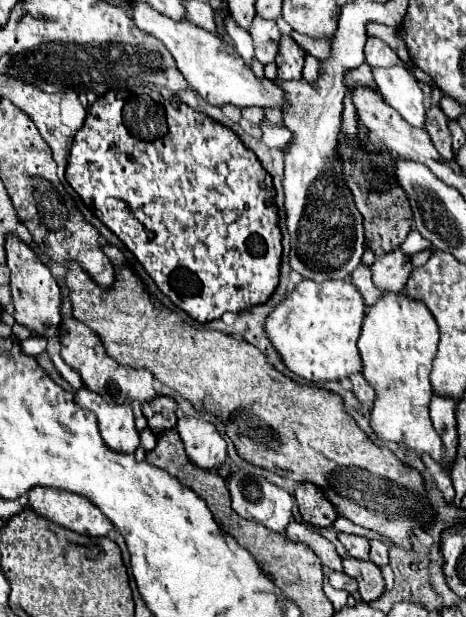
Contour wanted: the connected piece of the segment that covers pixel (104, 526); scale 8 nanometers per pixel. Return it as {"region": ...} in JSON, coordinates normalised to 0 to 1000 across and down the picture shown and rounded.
{"region":[[[73,789],[60,796],[60,822],[86,838],[176,867],[227,870],[245,857],[210,822],[163,799]]]}

